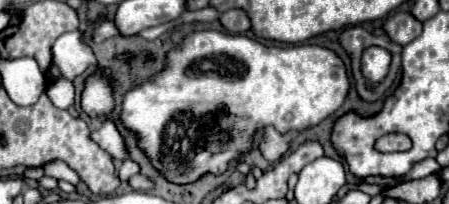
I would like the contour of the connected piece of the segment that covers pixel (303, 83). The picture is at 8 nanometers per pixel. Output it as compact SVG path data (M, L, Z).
M203 30L189 34L179 50L169 52L169 68L153 82L133 88L121 108L125 128L139 134L139 146L153 160L155 168L175 184L189 184L205 172L225 172L233 168L249 150L251 138L263 126L275 126L279 132L303 130L319 124L341 108L349 94L349 74L343 60L329 48L317 44L305 46L265 46L243 34L223 34Z

